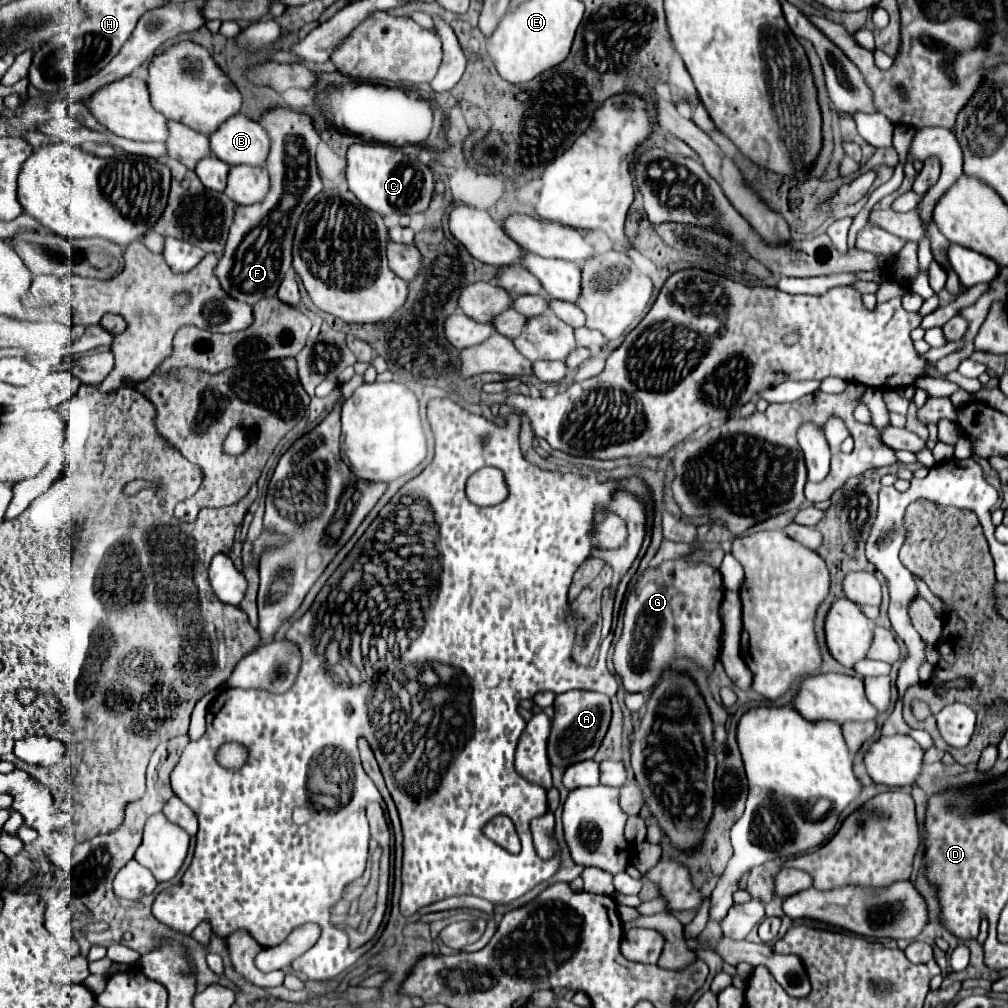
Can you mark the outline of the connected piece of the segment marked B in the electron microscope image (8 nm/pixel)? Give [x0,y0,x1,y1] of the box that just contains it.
[209,113,269,165]

